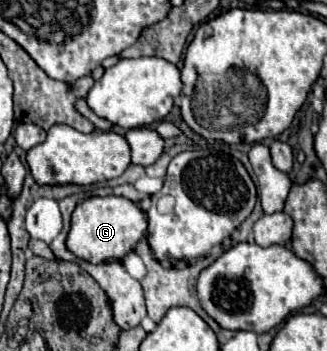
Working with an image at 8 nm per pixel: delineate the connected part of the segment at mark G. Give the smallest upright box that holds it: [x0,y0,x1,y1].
[67,197,147,263]

